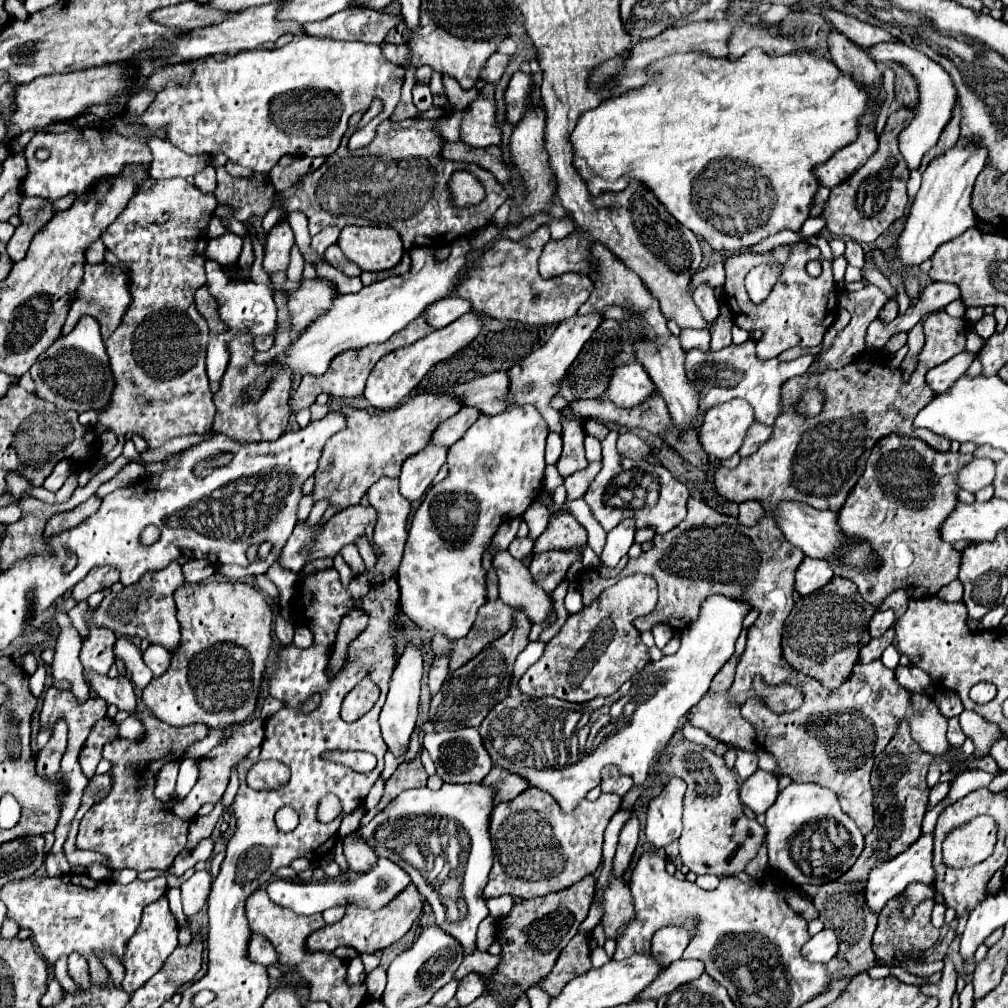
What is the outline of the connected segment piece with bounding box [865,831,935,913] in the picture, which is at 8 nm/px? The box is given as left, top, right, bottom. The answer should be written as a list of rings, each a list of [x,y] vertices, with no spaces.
[[[933,831],[927,833],[927,835],[921,835],[907,851],[903,851],[899,857],[895,857],[893,861],[889,863],[883,863],[881,867],[875,867],[871,873],[869,873],[869,881],[867,881],[867,893],[865,893],[865,899],[867,899],[867,905],[871,911],[875,913],[881,913],[883,905],[897,897],[899,893],[903,893],[903,889],[909,885],[909,883],[925,883],[925,885],[933,885],[935,881],[935,869],[933,869]]]

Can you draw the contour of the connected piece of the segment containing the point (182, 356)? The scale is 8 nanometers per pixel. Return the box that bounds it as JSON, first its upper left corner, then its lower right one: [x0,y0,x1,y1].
[99,179,217,449]

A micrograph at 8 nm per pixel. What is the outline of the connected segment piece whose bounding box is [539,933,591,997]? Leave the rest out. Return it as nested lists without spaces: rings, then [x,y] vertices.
[[[577,933],[569,945],[559,955],[553,971],[539,983],[551,997],[559,995],[561,989],[577,975],[587,973],[591,969],[589,959],[589,935]]]

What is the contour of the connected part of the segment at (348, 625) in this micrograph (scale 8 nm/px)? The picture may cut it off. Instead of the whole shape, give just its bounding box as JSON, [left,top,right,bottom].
[329,609,367,671]

